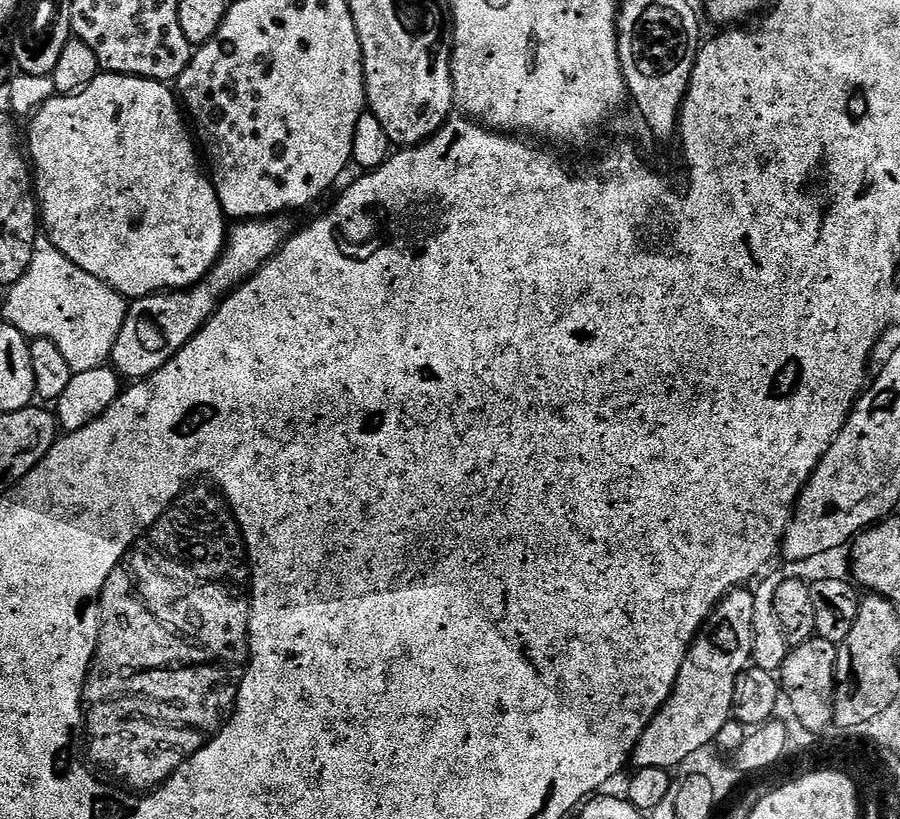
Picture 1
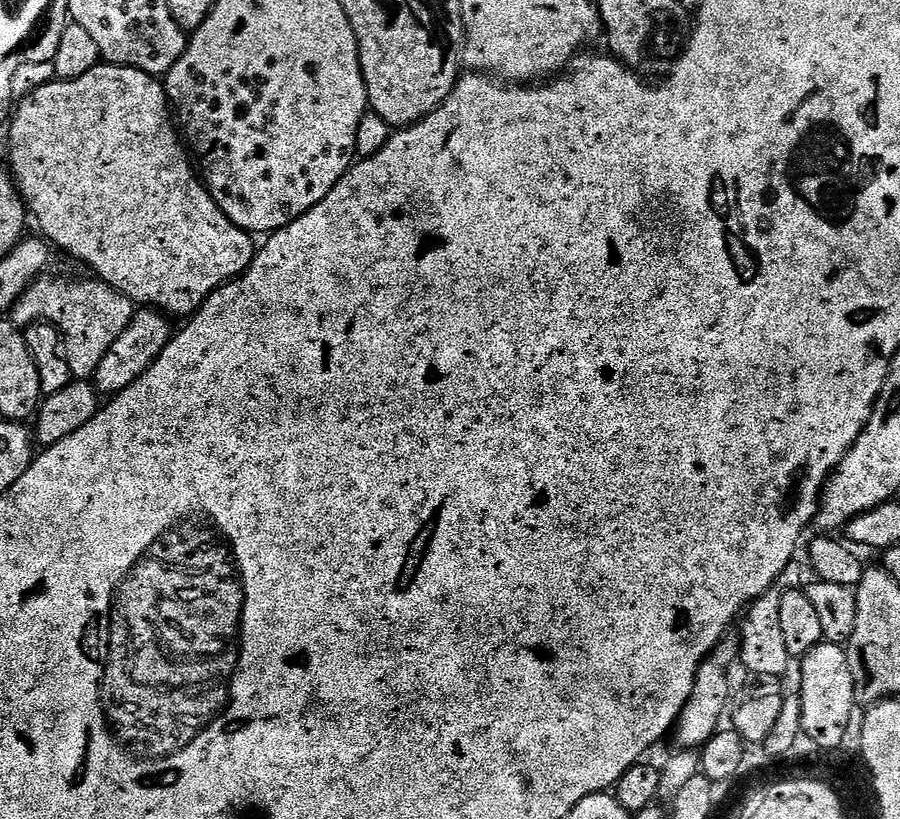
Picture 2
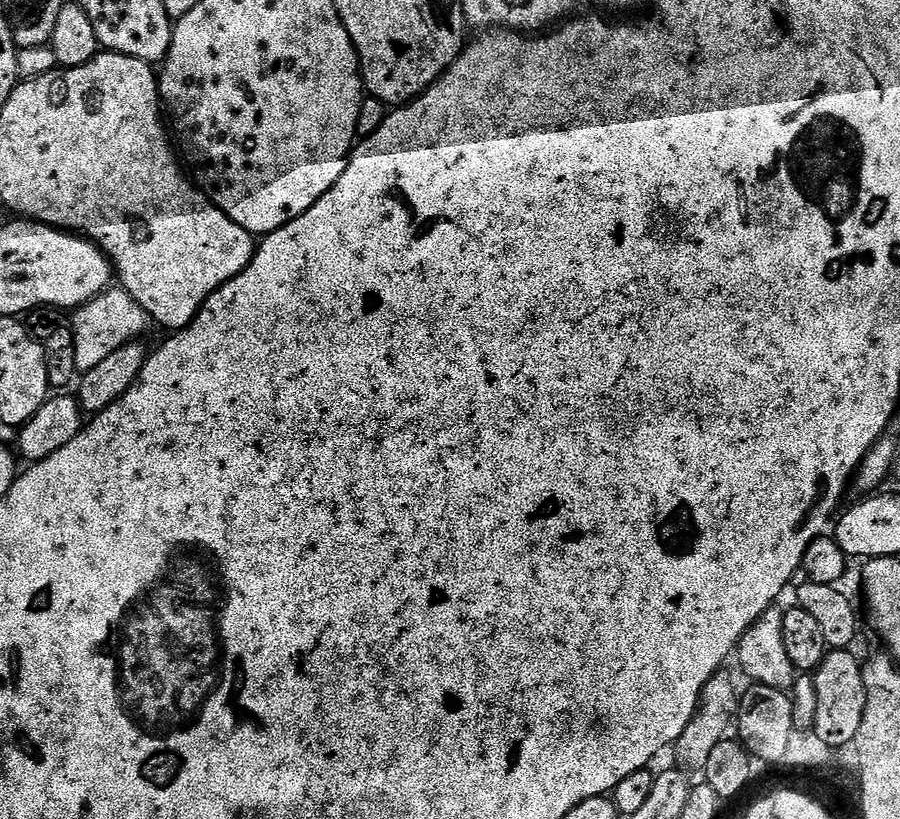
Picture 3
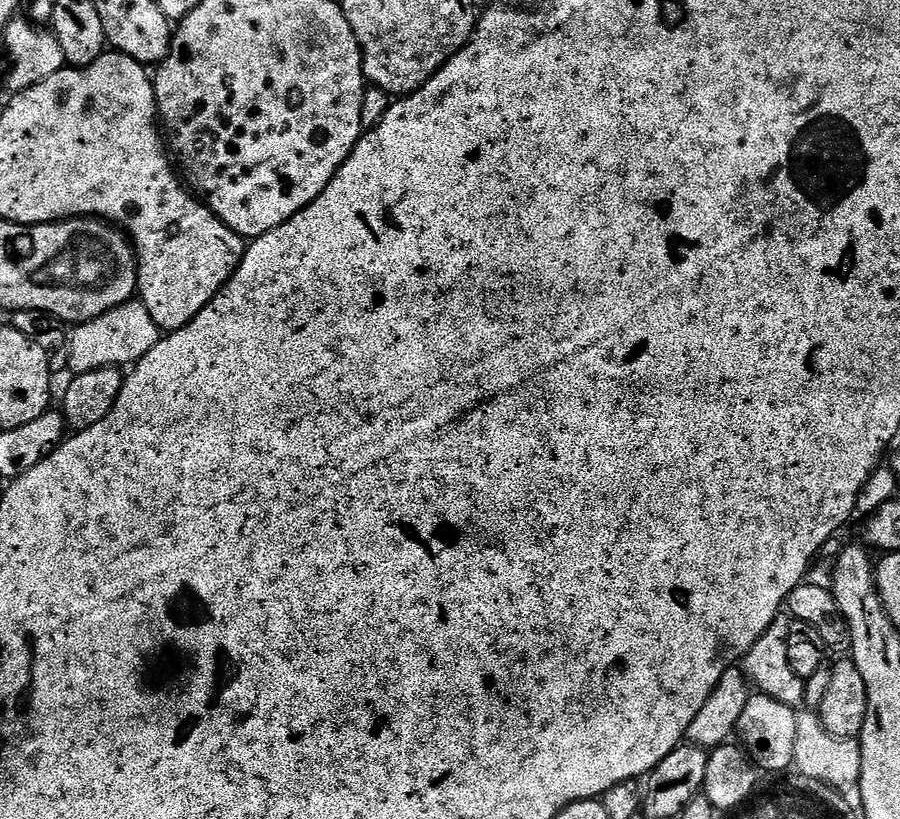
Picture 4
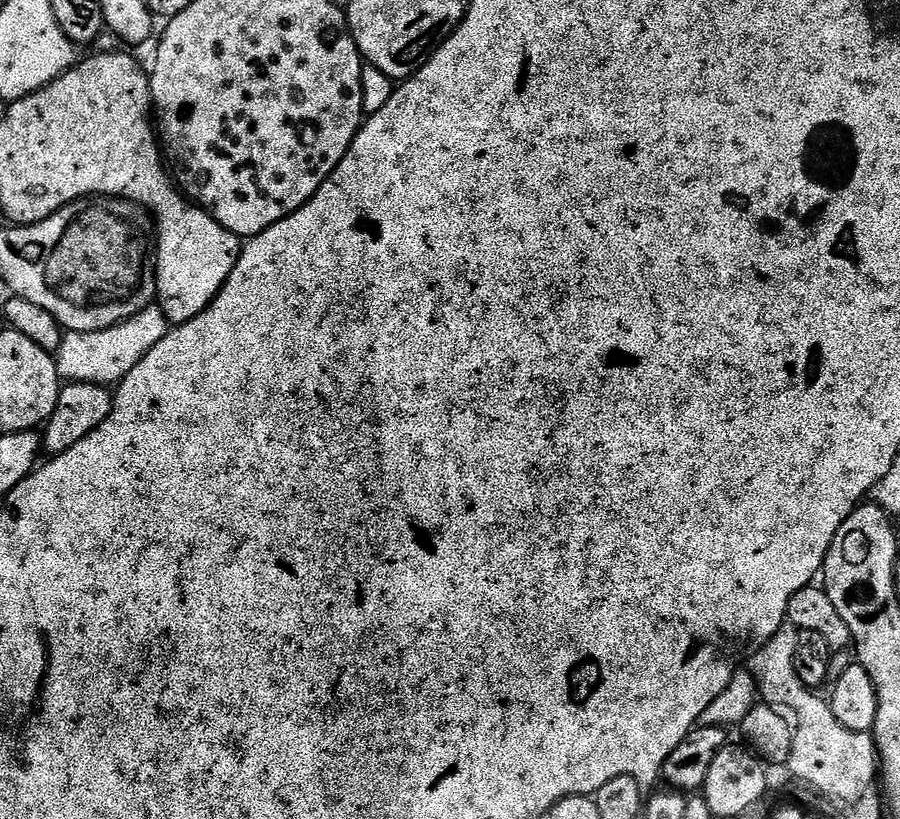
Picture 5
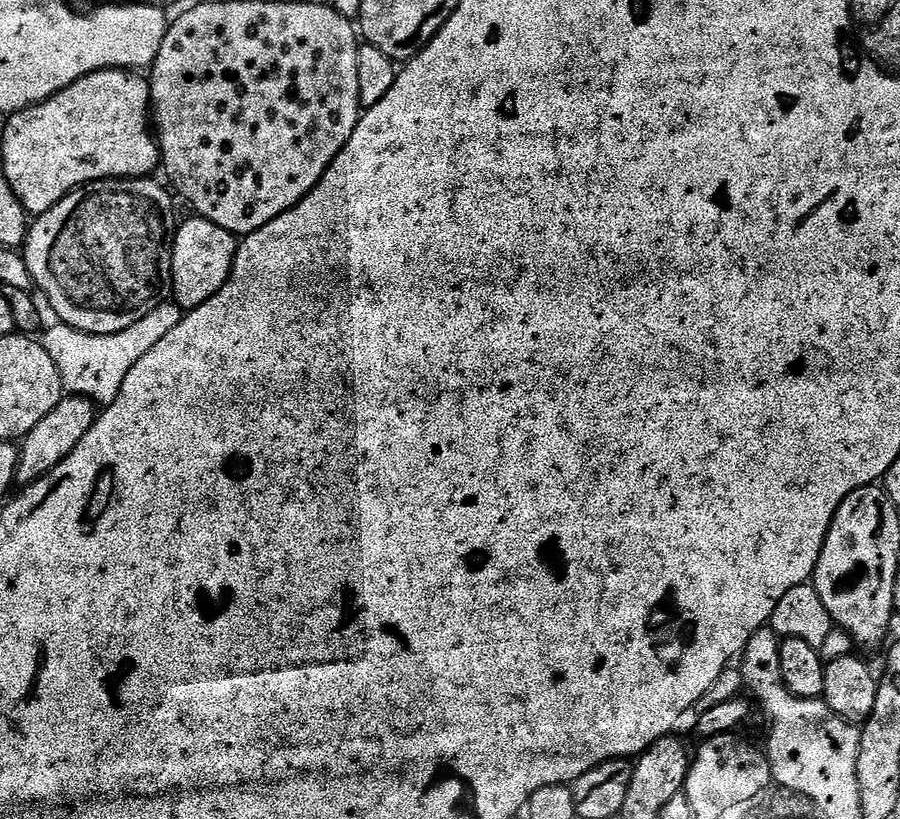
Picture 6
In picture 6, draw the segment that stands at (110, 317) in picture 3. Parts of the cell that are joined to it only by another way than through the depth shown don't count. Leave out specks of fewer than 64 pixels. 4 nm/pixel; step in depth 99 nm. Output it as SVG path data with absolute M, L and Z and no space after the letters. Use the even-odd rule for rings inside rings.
M175 302L159 304L146 318L134 322L134 326L126 326L118 334L86 334L68 324L53 323L53 328L42 336L46 354L54 358L54 366L58 366L58 374L64 383L65 393L74 396L84 396L97 406L107 406L118 398L118 390L122 390L122 382L126 382L126 374L134 370L134 362L143 358L178 326L182 309ZM45 335L45 336L44 336Z

